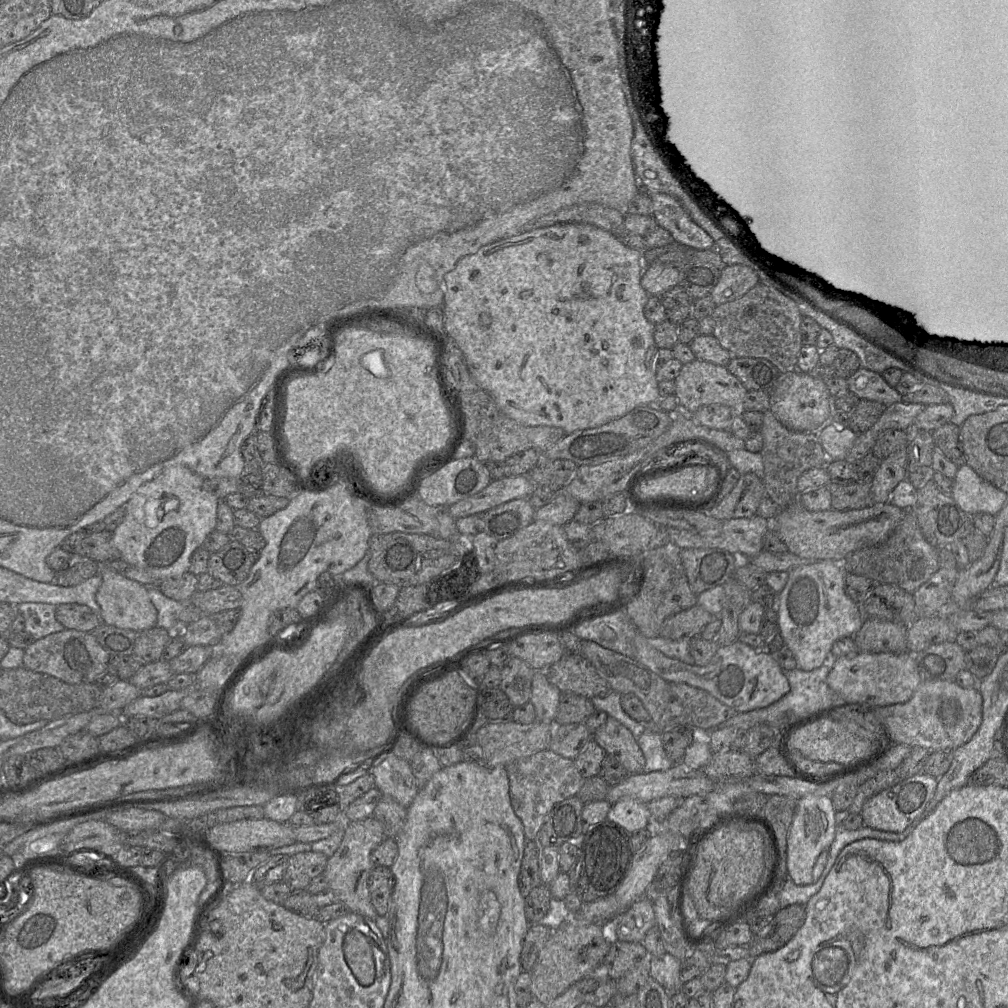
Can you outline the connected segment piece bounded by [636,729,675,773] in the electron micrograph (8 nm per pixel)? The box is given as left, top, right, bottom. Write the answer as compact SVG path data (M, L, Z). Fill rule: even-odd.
M645 729L636 741L645 757L645 767L642 773L665 771L675 765L664 750L662 732Z

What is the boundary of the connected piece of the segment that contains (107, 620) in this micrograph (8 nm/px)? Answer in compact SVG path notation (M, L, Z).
M99 565L102 583L96 593L96 601L100 607L101 622L120 629L131 629L141 632L157 625L157 610L150 601L147 586L129 579L122 574Z

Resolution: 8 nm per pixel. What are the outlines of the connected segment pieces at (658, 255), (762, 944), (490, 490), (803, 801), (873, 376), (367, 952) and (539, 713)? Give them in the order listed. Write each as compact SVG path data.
M673 242L648 248L642 253L643 266L665 263L679 271L679 285L697 300L709 295L726 267L715 249L698 250Z
M793 904L780 909L771 921L771 933L765 937L754 937L749 944L749 957L755 958L783 947L801 928L805 918L805 905Z
M528 475L505 476L492 480L477 494L448 506L448 512L455 519L483 514L510 500L529 498L535 486Z
M807 795L797 801L787 837L787 873L796 885L815 883L827 862L835 837L836 820L831 797Z
M860 367L847 378L848 389L859 399L877 401L884 406L901 402L902 394L891 387L881 374Z
M358 930L349 931L344 938L344 955L359 984L369 986L375 981L375 959L367 936Z
M535 671L530 702L534 706L536 720L554 723L560 696L560 690L548 681L545 671Z

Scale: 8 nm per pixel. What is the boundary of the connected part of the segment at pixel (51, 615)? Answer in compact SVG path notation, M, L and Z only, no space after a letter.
M27 602L14 607L25 619L24 631L34 640L65 629L55 618L56 606L53 604Z

